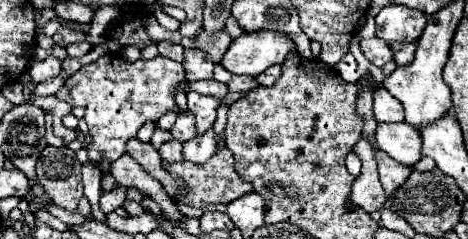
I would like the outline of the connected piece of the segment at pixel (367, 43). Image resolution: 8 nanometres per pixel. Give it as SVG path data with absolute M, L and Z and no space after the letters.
M379 38L359 40L359 48L361 48L363 56L365 56L371 64L375 64L377 68L385 66L385 64L393 58L393 54L391 54L391 50L389 50L389 44L383 42L383 40L379 40Z

